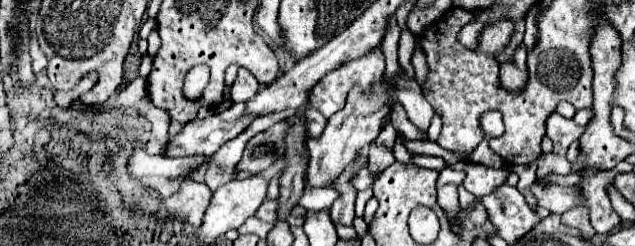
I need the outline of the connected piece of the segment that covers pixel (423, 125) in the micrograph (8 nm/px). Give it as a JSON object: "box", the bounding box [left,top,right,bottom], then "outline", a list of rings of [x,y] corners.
{"box":[397,73,433,131],"outline":[[[399,73],[399,79],[397,79],[397,101],[401,101],[401,105],[405,107],[407,111],[407,117],[409,121],[419,129],[419,131],[427,131],[429,129],[429,123],[431,123],[431,117],[433,117],[433,107],[427,103],[421,87],[417,85],[417,81],[407,81],[403,79],[403,75]]]}

